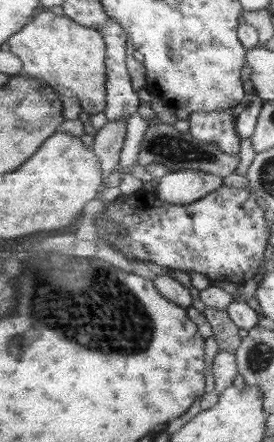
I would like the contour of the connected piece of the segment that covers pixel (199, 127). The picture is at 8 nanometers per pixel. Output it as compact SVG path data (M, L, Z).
M233 109L194 111L187 116L187 132L206 144L214 144L224 154L238 157L240 138L236 134Z

